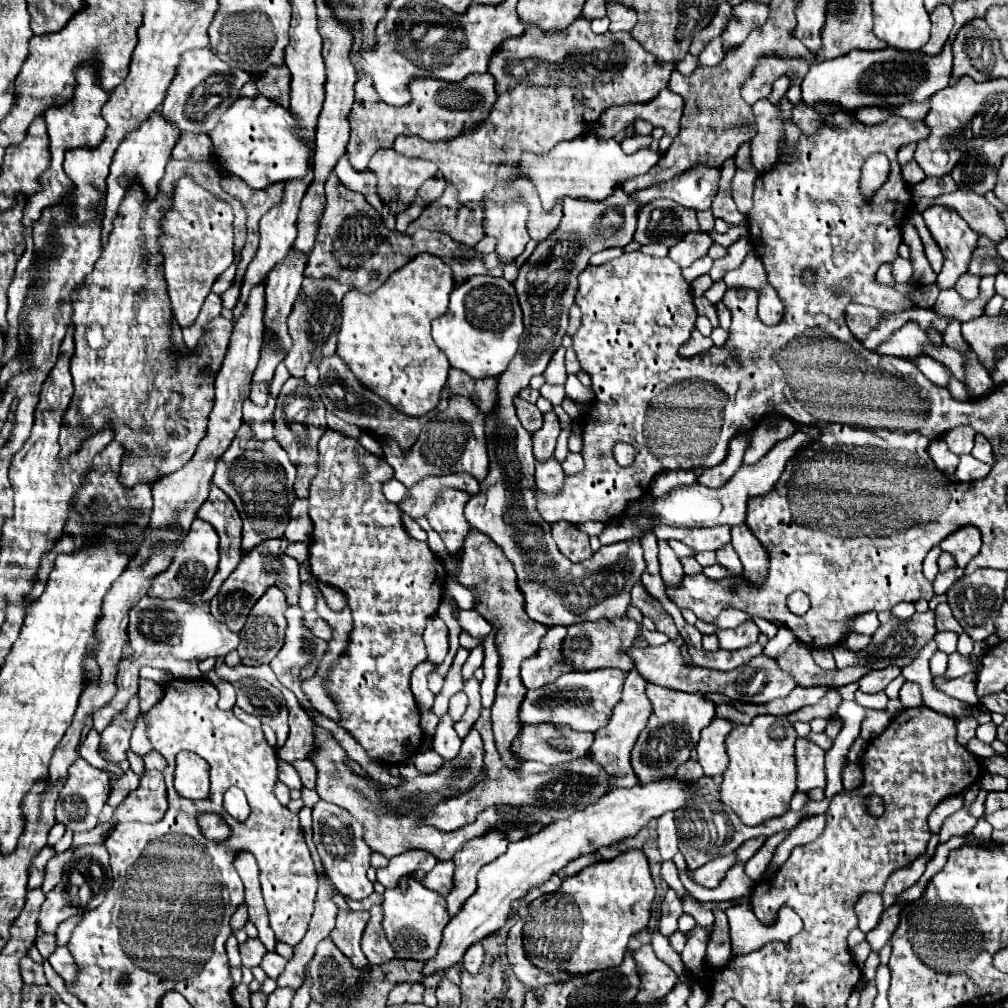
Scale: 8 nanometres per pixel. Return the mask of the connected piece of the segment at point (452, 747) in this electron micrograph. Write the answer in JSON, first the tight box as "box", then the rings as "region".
{"box":[432,714,462,758],"region":[[[444,714],[440,718],[440,724],[436,728],[436,734],[434,734],[434,742],[432,742],[432,748],[442,756],[442,758],[452,758],[456,756],[456,752],[460,750],[460,744],[462,740],[458,738],[458,734],[454,732],[452,728],[452,718],[450,714]]]}

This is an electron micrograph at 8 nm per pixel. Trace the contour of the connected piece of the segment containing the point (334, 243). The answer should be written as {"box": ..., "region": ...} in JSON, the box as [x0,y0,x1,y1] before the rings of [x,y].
{"box":[304,172,488,292],"region":[[[330,172],[326,180],[326,200],[328,204],[324,220],[320,220],[316,246],[312,248],[312,256],[308,258],[304,276],[312,278],[332,276],[340,282],[350,284],[360,292],[374,292],[376,288],[380,288],[380,284],[384,284],[384,280],[392,272],[400,270],[404,264],[408,264],[408,260],[412,260],[420,252],[428,252],[442,258],[444,264],[452,268],[456,286],[460,286],[460,282],[468,280],[470,276],[488,274],[482,254],[476,252],[476,248],[460,244],[444,232],[420,230],[414,236],[408,234],[402,236],[398,230],[388,230],[382,214],[376,212],[362,194],[348,190],[340,182],[336,172]]]}

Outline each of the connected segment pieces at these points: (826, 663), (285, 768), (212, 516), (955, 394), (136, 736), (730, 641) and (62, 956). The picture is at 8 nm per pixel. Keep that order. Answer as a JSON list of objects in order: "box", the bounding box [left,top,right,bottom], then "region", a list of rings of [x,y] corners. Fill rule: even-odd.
[{"box":[812,648,836,670],"region":[[[816,648],[816,650],[812,650],[812,656],[814,656],[814,660],[820,668],[824,668],[824,670],[834,670],[836,668],[836,662],[834,662],[828,648]]]},{"box":[278,760,302,790],"region":[[[284,760],[278,762],[278,778],[280,778],[290,790],[302,790],[300,776],[298,776],[298,774],[294,772],[294,768],[292,768],[288,762],[284,762]]]},{"box":[185,486,242,604],"region":[[[216,486],[210,488],[210,496],[208,496],[208,500],[200,506],[200,510],[196,512],[196,518],[200,518],[200,520],[204,520],[204,522],[208,522],[208,524],[212,524],[212,526],[216,528],[216,532],[218,532],[218,536],[220,536],[220,559],[218,570],[209,585],[202,592],[185,598],[186,602],[191,604],[210,602],[212,598],[218,594],[222,583],[234,572],[236,564],[238,564],[240,558],[242,558],[242,518],[240,518],[240,514],[238,514],[234,502],[232,502],[224,492],[220,492],[220,488],[216,488]]]},{"box":[948,378,972,400],"region":[[[952,378],[952,384],[948,386],[948,390],[950,390],[950,394],[952,394],[952,398],[954,400],[970,400],[972,398],[972,394],[968,392],[968,388],[960,382],[960,380],[956,380],[956,378]]]},{"box":[130,714,152,756],"region":[[[140,714],[138,716],[138,722],[136,722],[136,728],[132,732],[132,738],[130,738],[130,750],[138,756],[146,756],[150,750],[152,750],[152,744],[148,740],[148,724],[146,724],[146,716]]]},{"box":[716,620,758,650],"region":[[[746,620],[744,624],[740,624],[738,628],[732,628],[732,630],[718,630],[716,636],[720,640],[720,648],[724,650],[740,650],[740,648],[746,648],[746,646],[752,646],[758,642],[758,626],[752,622],[752,620]]]},{"box":[48,946,80,984],"region":[[[68,946],[56,948],[56,952],[54,952],[48,960],[50,960],[52,968],[64,978],[66,984],[76,984],[76,978],[78,978],[78,974],[80,974],[80,968],[78,968],[74,956],[70,954]]]}]

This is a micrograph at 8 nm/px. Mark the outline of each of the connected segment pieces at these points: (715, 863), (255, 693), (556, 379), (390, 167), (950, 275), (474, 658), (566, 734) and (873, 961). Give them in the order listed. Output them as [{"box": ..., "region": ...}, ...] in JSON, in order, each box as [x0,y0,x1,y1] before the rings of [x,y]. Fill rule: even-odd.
[{"box":[690,852,736,888],"region":[[[730,852],[726,856],[710,860],[702,868],[698,868],[696,872],[690,872],[690,876],[706,888],[716,888],[722,882],[722,878],[726,876],[726,872],[732,868],[734,862],[736,862],[736,852]]]},{"box":[236,678,288,746],"region":[[[246,678],[236,684],[236,694],[236,704],[248,714],[256,714],[262,724],[268,724],[276,732],[278,746],[284,746],[288,738],[288,710],[280,690],[268,682]]]},{"box":[544,346,566,384],"region":[[[560,346],[560,348],[554,352],[554,356],[552,356],[552,360],[550,360],[548,368],[544,370],[544,378],[546,378],[546,382],[548,382],[548,384],[564,384],[564,382],[566,382],[564,352],[566,352],[566,348],[564,348],[564,346]]]},{"box":[368,150,438,214],"region":[[[378,150],[372,160],[368,170],[378,174],[378,196],[392,204],[394,214],[398,214],[398,210],[402,208],[402,204],[410,204],[414,198],[414,192],[420,188],[423,183],[435,177],[438,167],[431,161],[419,158],[407,158],[400,154],[396,154],[394,150]]]},{"box":[924,206,978,290],"region":[[[932,206],[924,210],[924,222],[934,236],[936,244],[940,246],[944,254],[944,268],[938,274],[936,286],[940,290],[954,288],[956,280],[966,272],[970,256],[976,248],[978,234],[956,216],[950,208],[944,206]]]},{"box":[461,645,484,681],"region":[[[482,645],[476,646],[474,650],[470,650],[470,654],[468,654],[468,658],[466,658],[466,662],[464,662],[461,670],[464,681],[473,677],[474,672],[482,666],[483,659],[484,650],[482,650]]]},{"box":[512,724,592,764],"region":[[[550,724],[528,725],[512,742],[512,756],[520,762],[536,760],[542,764],[572,762],[588,752],[592,734],[572,732],[570,728],[552,728]]]},{"box":[862,952,878,982],"region":[[[870,952],[868,960],[866,960],[864,966],[862,966],[862,976],[866,978],[866,982],[872,982],[872,980],[874,980],[876,968],[878,968],[878,954],[876,954],[876,952]]]}]

